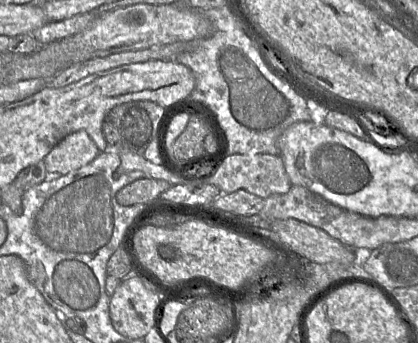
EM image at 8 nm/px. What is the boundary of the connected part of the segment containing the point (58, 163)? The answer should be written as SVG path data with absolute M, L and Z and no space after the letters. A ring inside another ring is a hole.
M85 130L59 141L43 159L49 176L61 176L92 162L101 151Z

